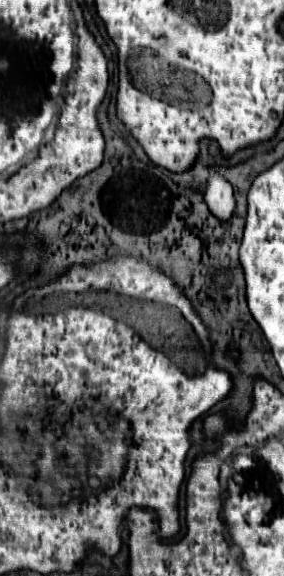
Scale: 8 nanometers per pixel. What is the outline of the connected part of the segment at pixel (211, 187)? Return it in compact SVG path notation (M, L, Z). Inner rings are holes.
M214 173L206 181L206 191L204 191L204 201L208 203L210 211L218 219L230 219L234 211L234 195L232 195L232 185L220 175Z

